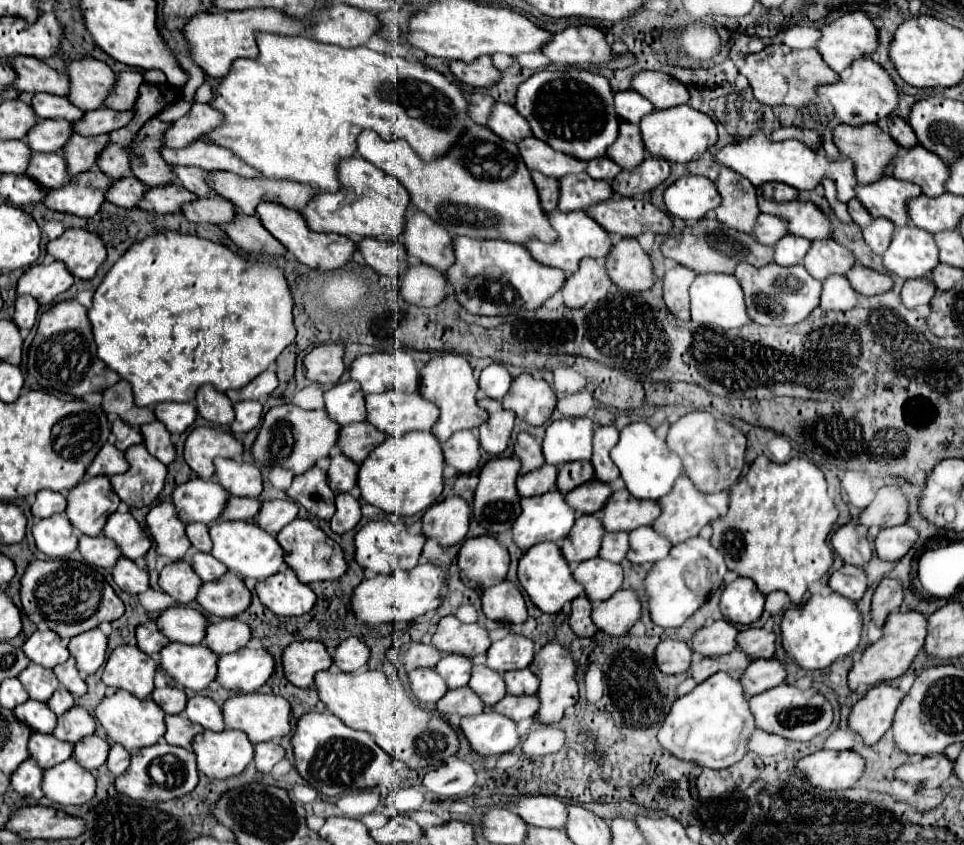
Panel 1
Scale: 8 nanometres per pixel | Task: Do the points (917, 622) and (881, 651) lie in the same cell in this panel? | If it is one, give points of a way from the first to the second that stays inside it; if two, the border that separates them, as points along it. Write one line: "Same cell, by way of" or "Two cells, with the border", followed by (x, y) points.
Same cell, by way of (899, 641)

